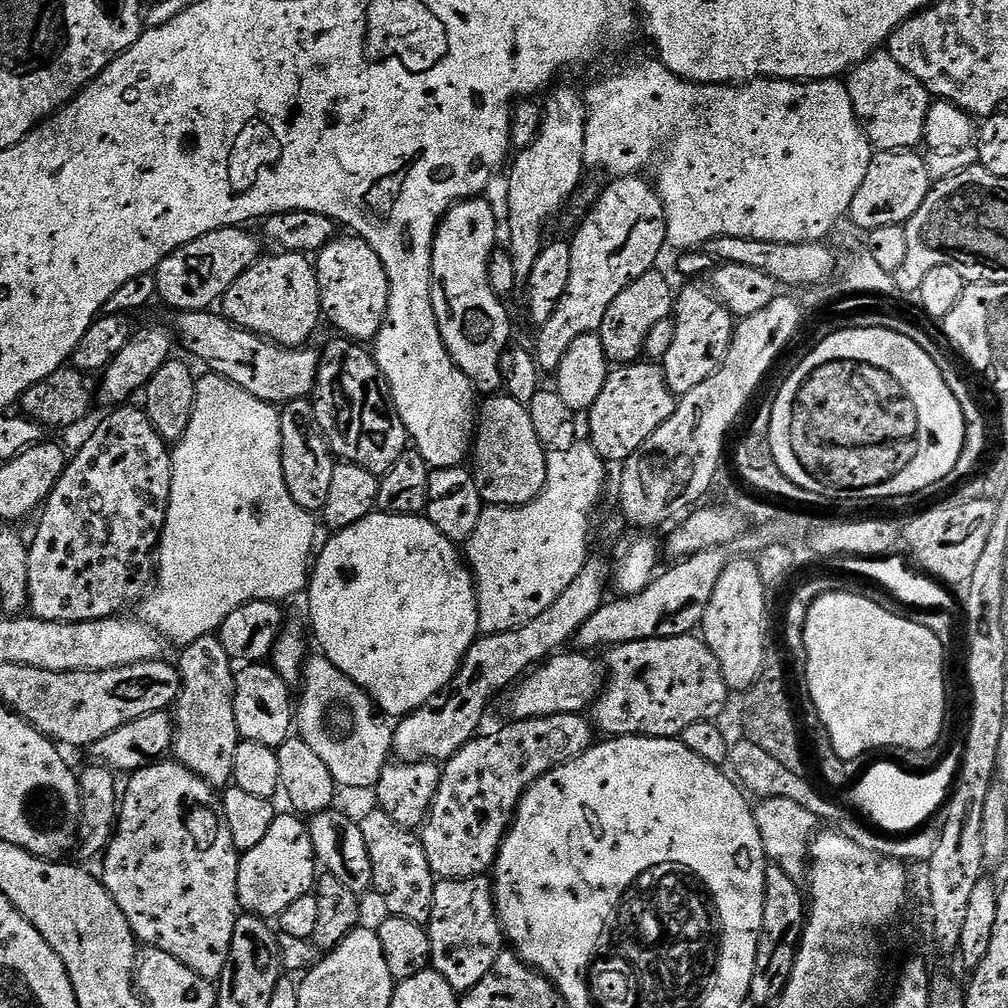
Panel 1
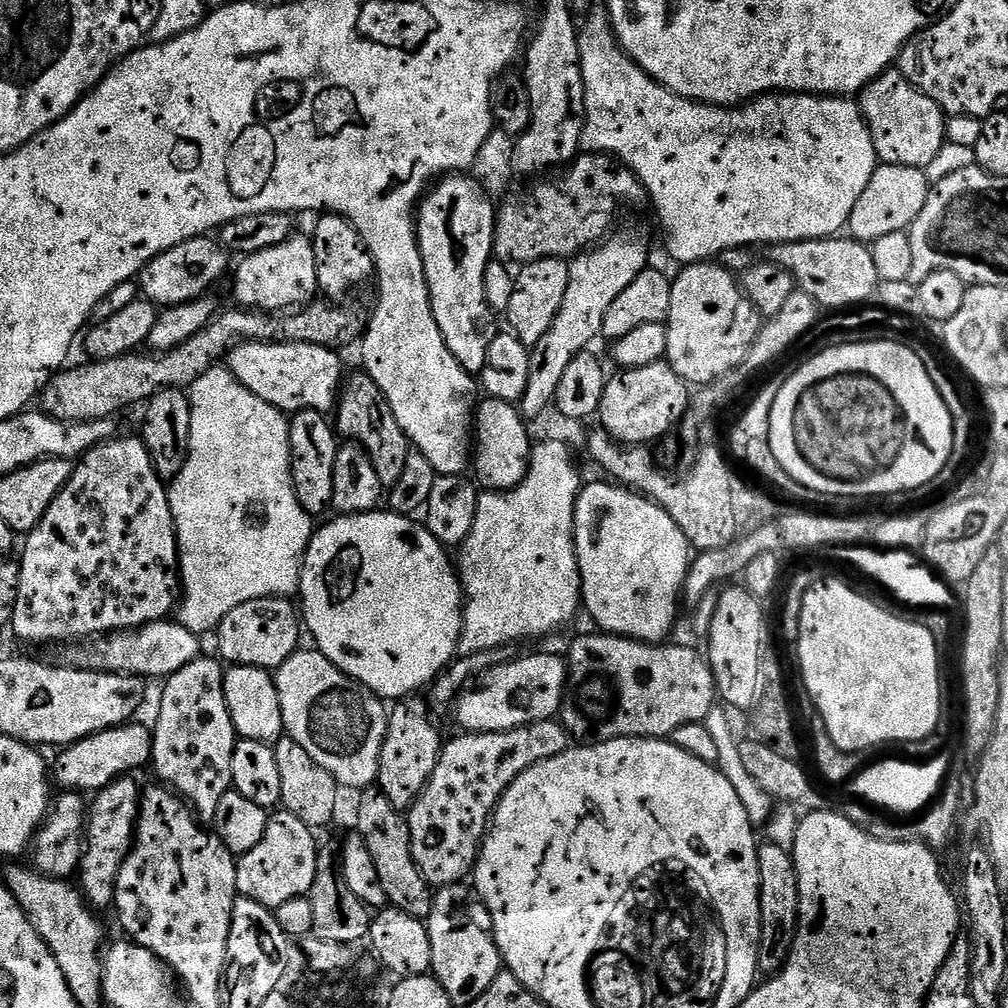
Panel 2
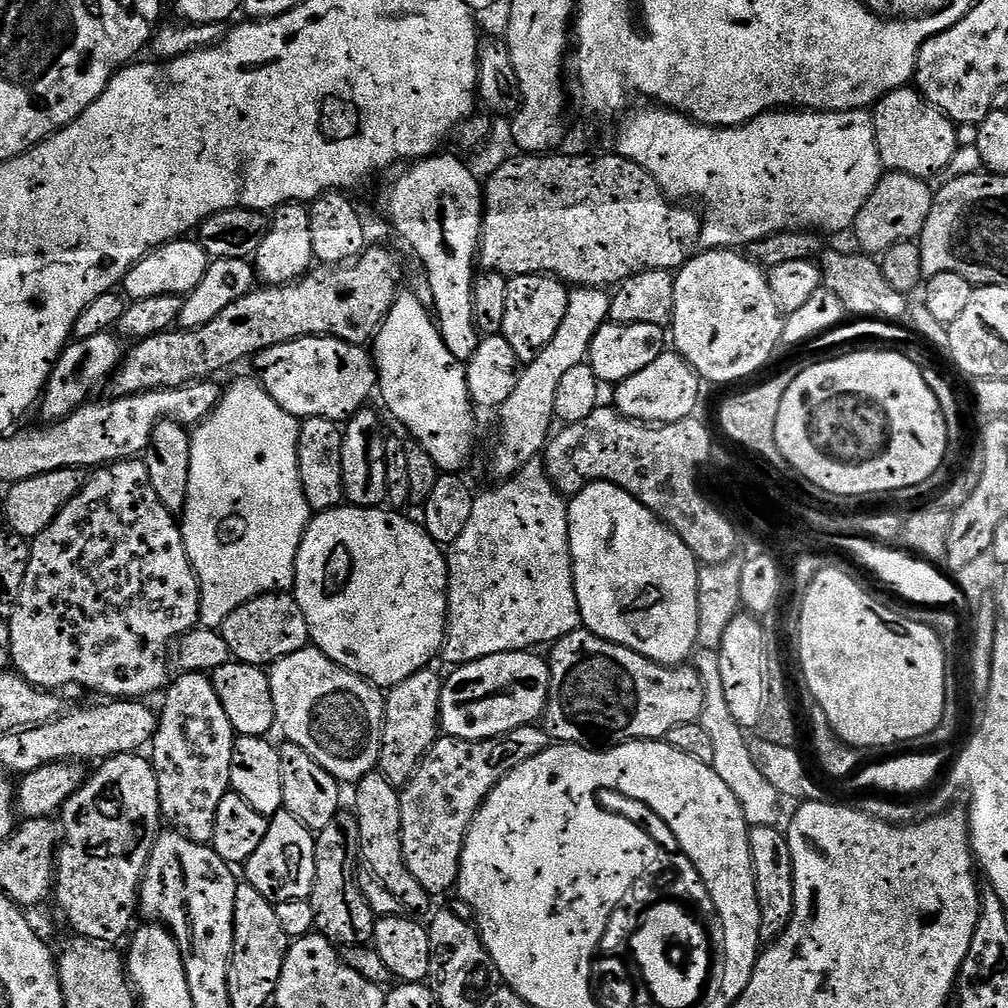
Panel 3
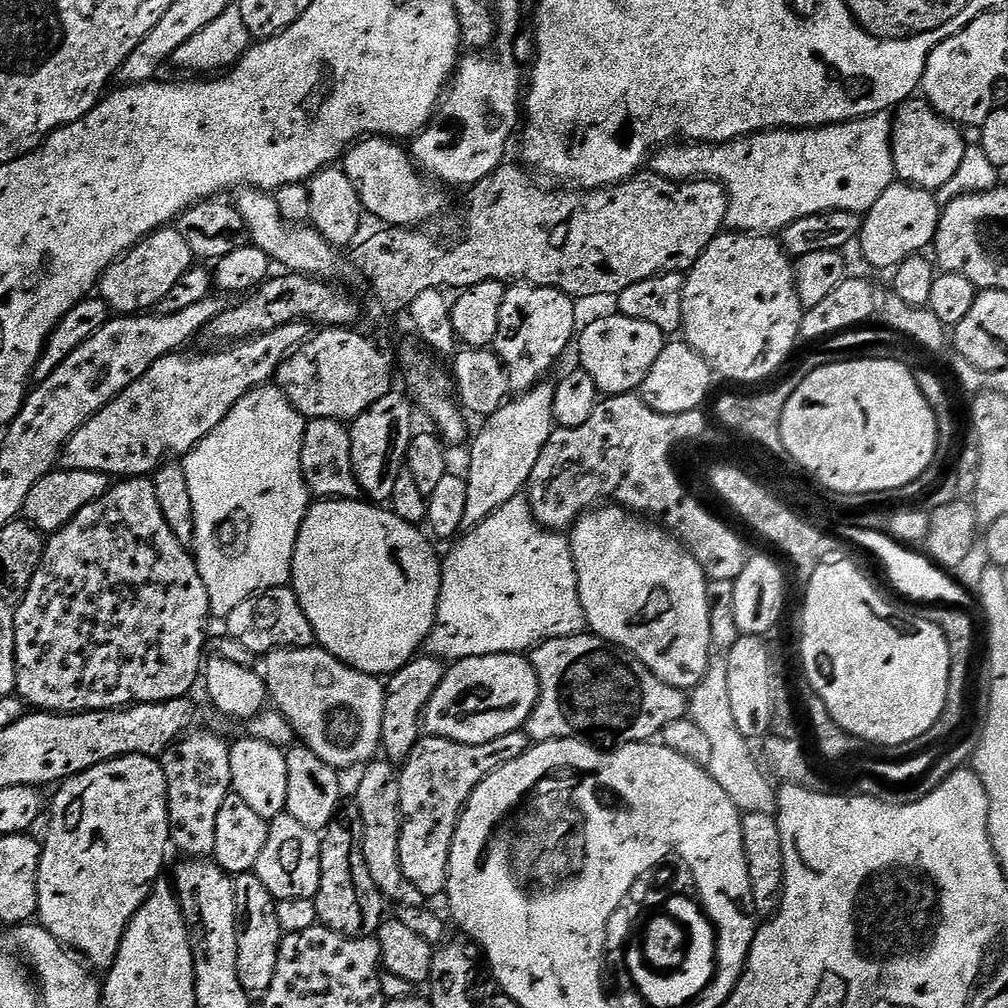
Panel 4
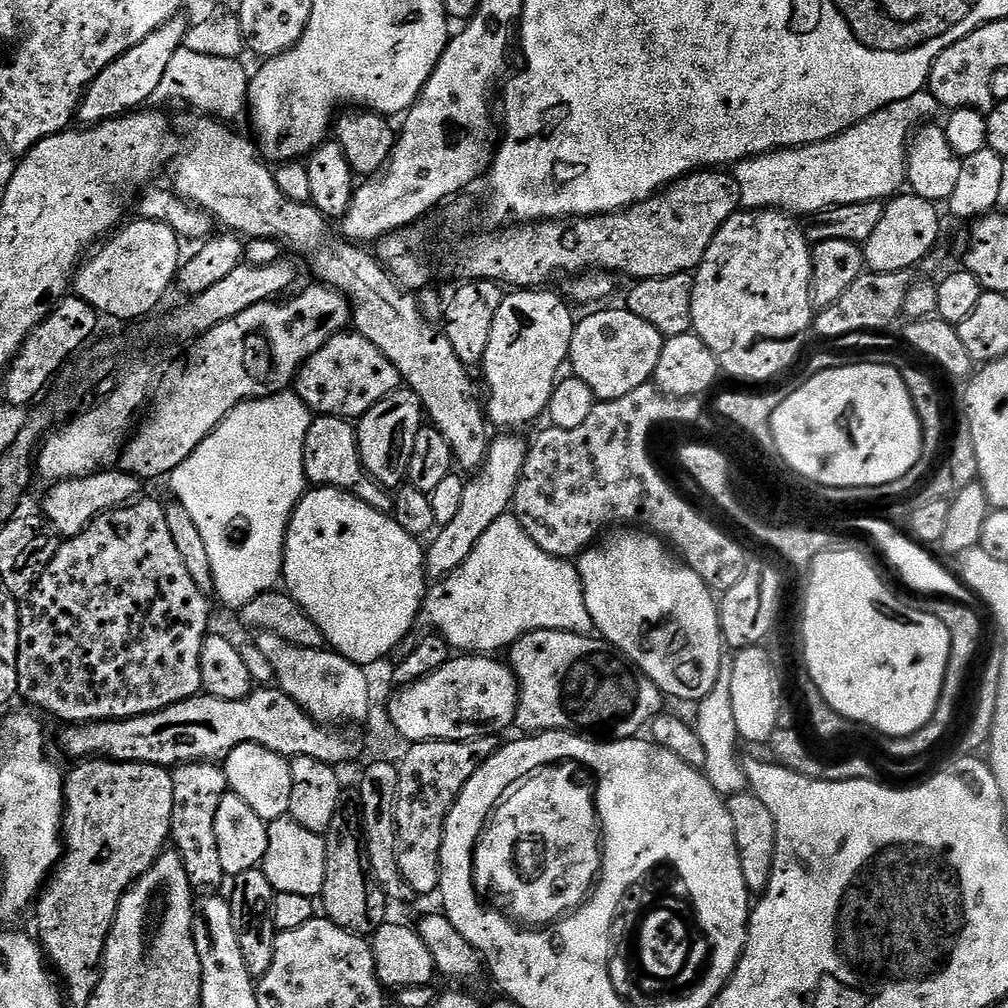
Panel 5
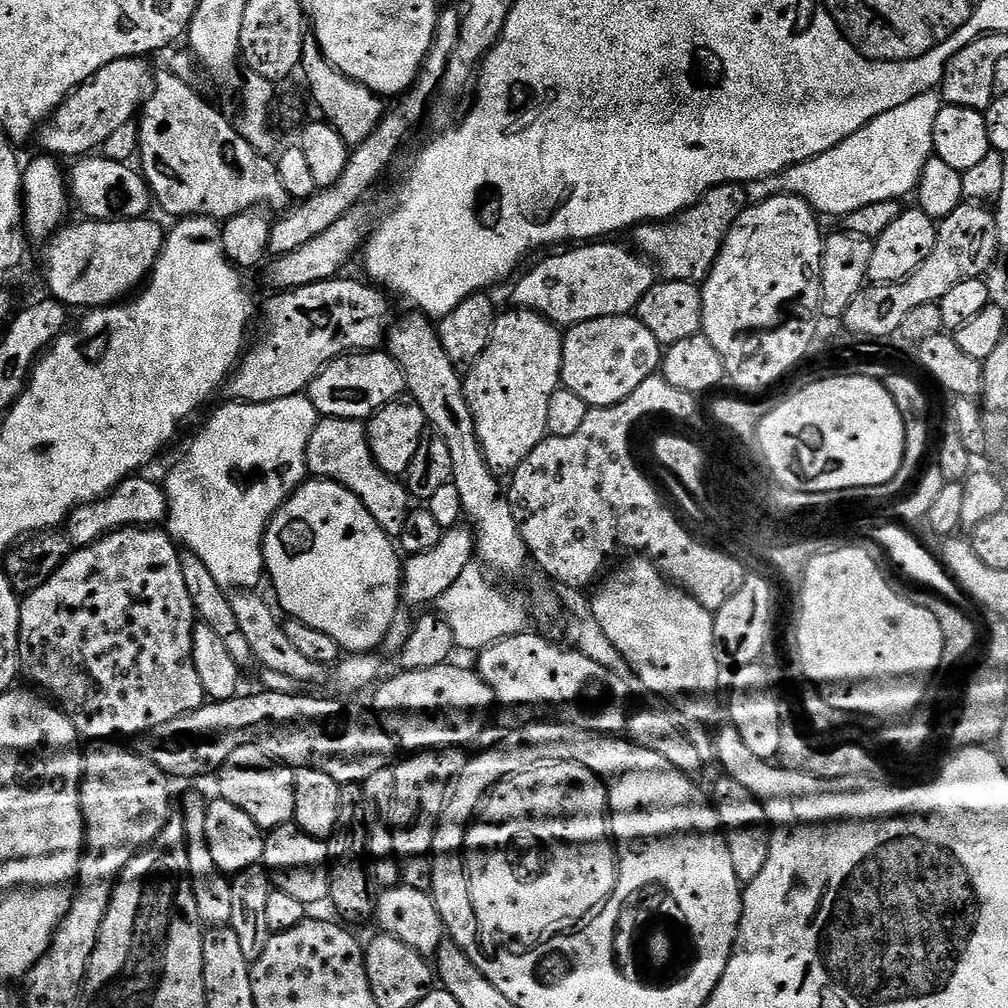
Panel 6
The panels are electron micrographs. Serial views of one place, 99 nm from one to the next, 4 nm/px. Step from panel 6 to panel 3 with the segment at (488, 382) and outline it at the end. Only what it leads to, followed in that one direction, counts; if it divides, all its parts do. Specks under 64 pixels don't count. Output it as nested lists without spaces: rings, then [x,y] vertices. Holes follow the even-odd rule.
[[[541,274],[539,276],[514,276],[509,279],[506,290],[506,318],[502,335],[514,350],[516,359],[527,362],[541,352],[558,334],[558,326],[562,326],[562,318],[568,305],[569,285],[555,276]]]

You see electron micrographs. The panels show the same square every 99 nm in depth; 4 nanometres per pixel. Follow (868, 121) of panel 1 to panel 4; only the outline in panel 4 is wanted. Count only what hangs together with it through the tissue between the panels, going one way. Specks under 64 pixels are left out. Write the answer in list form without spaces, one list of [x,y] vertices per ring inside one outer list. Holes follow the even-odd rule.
[[[923,98],[905,100],[892,116],[894,170],[903,183],[935,194],[946,186],[962,165],[965,133],[951,120],[939,116]]]

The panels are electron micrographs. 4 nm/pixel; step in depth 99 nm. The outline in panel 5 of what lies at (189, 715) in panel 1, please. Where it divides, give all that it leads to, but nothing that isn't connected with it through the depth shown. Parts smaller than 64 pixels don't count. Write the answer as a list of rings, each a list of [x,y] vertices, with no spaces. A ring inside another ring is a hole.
[[[177,764],[171,773],[174,782],[171,843],[182,858],[182,866],[186,866],[193,889],[219,889],[216,887],[225,883],[226,877],[214,842],[214,818],[224,793],[229,791],[224,769],[220,764]]]

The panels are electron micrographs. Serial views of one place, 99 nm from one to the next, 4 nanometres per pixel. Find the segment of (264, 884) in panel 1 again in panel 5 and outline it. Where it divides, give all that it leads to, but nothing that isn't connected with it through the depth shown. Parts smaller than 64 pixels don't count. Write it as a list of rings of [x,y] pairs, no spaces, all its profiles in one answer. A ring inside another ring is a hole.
[[[291,818],[274,820],[268,824],[268,845],[262,870],[277,892],[316,898],[321,895],[326,876],[326,850],[325,837],[321,833],[306,830],[306,826]]]

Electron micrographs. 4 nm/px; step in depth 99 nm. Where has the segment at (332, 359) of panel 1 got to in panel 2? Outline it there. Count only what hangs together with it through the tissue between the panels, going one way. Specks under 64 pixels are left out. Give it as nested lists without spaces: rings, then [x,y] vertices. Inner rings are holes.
[[[357,372],[357,376],[349,375],[343,381],[338,407],[334,412],[334,424],[341,437],[360,444],[368,451],[368,457],[374,462],[374,470],[378,470],[381,485],[391,490],[398,482],[398,478],[402,478],[410,441],[402,426],[398,426],[398,418],[394,418],[394,410],[390,410],[380,387],[373,382],[367,372]]]

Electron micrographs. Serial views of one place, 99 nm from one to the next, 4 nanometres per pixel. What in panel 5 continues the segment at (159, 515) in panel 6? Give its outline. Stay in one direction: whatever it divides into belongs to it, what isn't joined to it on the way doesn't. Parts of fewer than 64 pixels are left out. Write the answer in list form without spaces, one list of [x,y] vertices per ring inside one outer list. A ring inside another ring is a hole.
[[[101,470],[89,476],[73,476],[70,480],[55,481],[54,486],[44,496],[42,515],[52,523],[52,527],[61,538],[77,536],[98,518],[115,508],[133,503],[141,495],[142,481],[129,472],[119,470]]]

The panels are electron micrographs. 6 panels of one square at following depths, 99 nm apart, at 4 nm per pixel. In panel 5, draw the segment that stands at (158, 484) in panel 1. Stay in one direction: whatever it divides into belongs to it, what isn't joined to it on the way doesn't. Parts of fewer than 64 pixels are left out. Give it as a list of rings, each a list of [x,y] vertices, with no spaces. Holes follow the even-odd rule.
[[[144,499],[102,514],[82,534],[67,537],[33,592],[20,604],[19,695],[25,696],[33,709],[41,708],[36,710],[65,720],[65,725],[150,714],[201,691],[200,659],[204,638],[210,632],[209,597],[198,590],[178,555],[166,527],[164,504]]]

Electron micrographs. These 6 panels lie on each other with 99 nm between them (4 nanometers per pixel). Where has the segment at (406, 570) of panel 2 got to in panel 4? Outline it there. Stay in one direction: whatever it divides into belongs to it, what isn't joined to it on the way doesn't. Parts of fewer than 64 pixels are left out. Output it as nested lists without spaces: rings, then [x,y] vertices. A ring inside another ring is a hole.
[[[360,498],[354,500],[316,500],[309,507],[306,518],[298,530],[298,542],[294,546],[294,558],[292,559],[290,587],[296,592],[302,610],[306,610],[306,618],[310,618],[310,626],[316,635],[316,644],[326,649],[334,658],[341,660],[343,664],[349,664],[354,670],[365,672],[377,678],[391,676],[399,668],[409,664],[417,653],[423,649],[424,640],[434,626],[434,618],[438,610],[438,598],[440,597],[440,566],[442,560],[439,555],[436,557],[436,552],[432,549],[433,541],[423,531],[421,531],[422,533],[420,531],[421,529],[417,525],[402,522],[402,518],[395,516],[387,507],[373,506]]]

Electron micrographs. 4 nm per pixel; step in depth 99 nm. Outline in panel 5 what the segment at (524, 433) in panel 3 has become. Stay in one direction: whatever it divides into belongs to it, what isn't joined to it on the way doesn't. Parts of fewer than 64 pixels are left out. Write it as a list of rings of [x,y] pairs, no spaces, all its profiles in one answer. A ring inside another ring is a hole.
[[[500,434],[497,440],[495,437],[489,443],[484,467],[465,483],[458,514],[431,537],[432,545],[427,545],[426,571],[433,581],[439,582],[454,570],[458,570],[462,562],[470,558],[470,550],[478,546],[478,538],[482,538],[482,534],[486,534],[486,529],[511,509],[520,475],[526,466],[529,447],[529,441],[524,441],[520,434]]]

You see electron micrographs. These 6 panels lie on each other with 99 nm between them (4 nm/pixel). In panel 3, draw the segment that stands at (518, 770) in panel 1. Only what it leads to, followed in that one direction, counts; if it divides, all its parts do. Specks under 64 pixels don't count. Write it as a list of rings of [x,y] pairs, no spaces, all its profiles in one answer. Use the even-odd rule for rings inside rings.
[[[539,723],[518,726],[518,730],[510,730],[501,736],[489,740],[463,740],[453,736],[441,735],[428,751],[426,759],[419,770],[412,775],[412,780],[400,792],[400,809],[402,810],[402,854],[406,858],[406,870],[414,874],[418,882],[433,896],[440,895],[455,885],[460,876],[460,855],[464,849],[464,839],[468,837],[468,827],[474,822],[478,810],[486,802],[490,790],[510,774],[522,762],[534,758],[534,754],[542,754],[550,746],[547,730]]]

